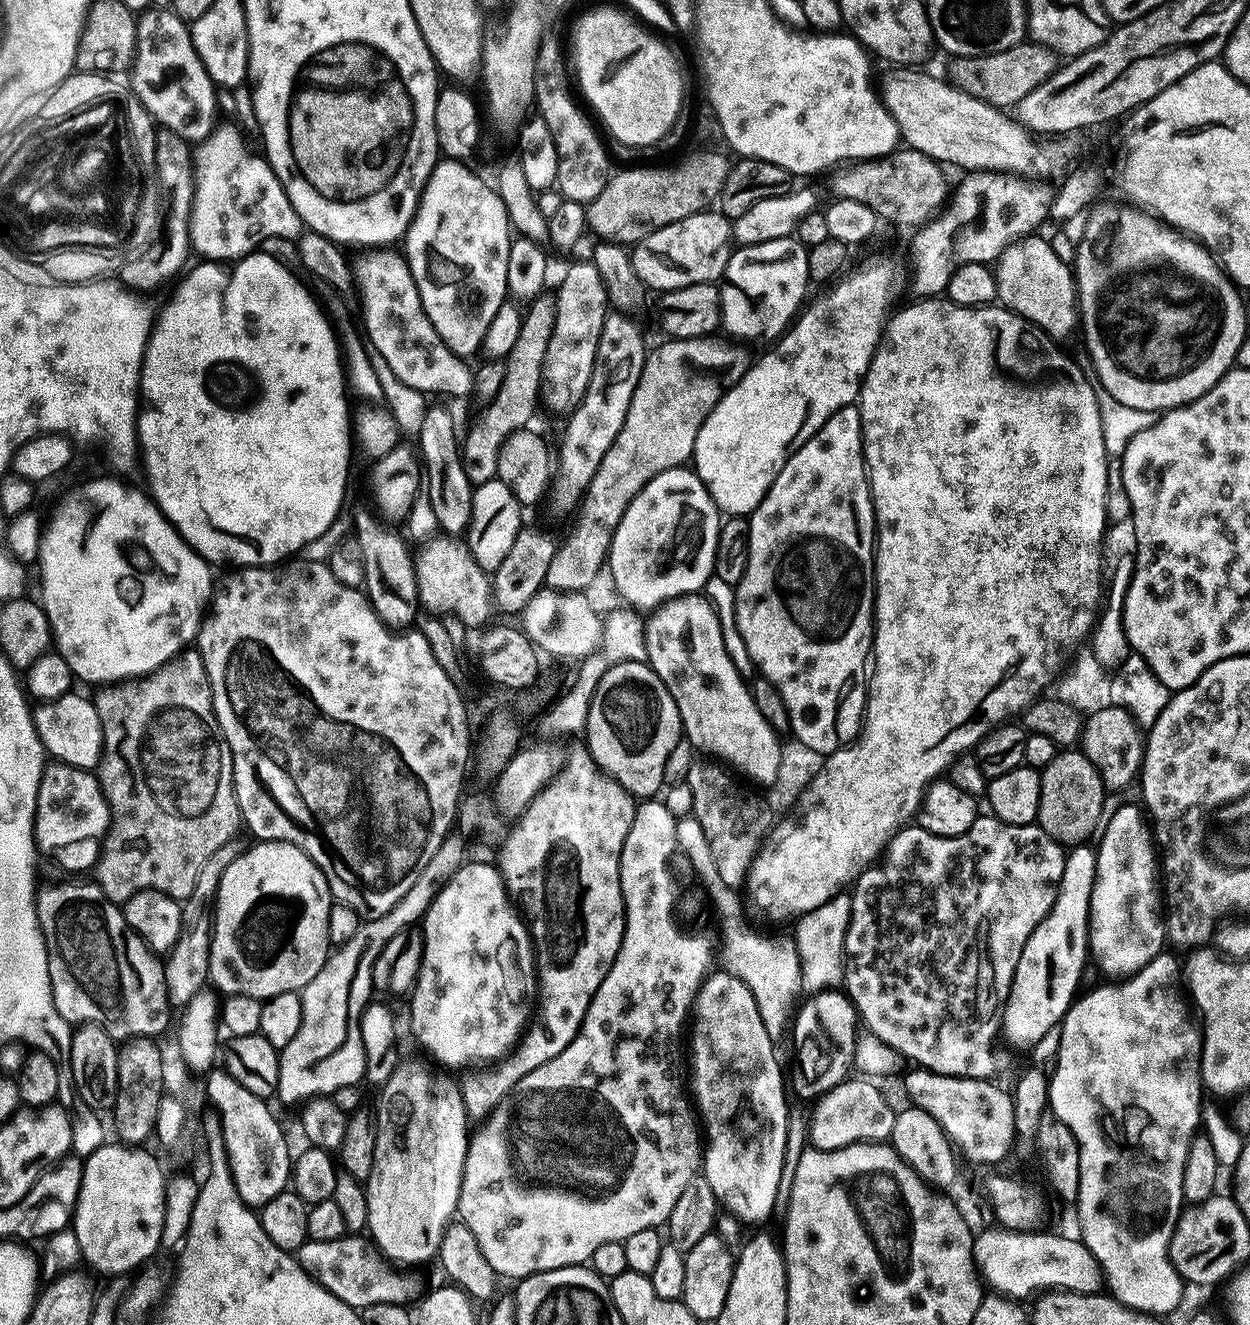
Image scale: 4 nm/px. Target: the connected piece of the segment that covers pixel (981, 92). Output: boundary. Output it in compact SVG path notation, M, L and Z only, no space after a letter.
M1021 42L1010 46L1010 50L953 59L950 80L966 94L985 100L996 108L1008 110L1011 109L1011 104L1012 107L1019 106L1022 98L1026 98L1026 94L1030 94L1032 90L1038 90L1038 86L1042 86L1057 72L1056 59L1058 59L1058 53L1053 48L1047 48L1045 44Z

